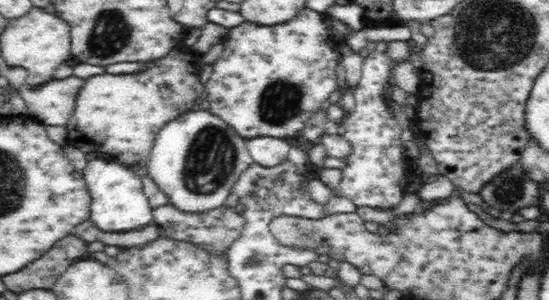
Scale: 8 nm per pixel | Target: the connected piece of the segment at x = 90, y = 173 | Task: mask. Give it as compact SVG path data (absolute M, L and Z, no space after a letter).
M89 158L82 173L91 196L90 220L106 233L126 233L154 224L148 199L142 192L141 176L116 160Z

